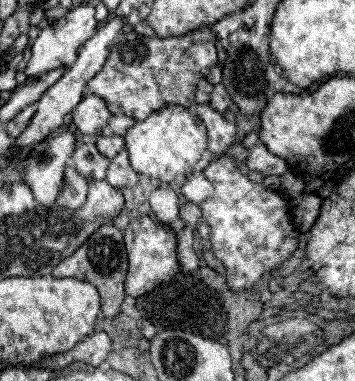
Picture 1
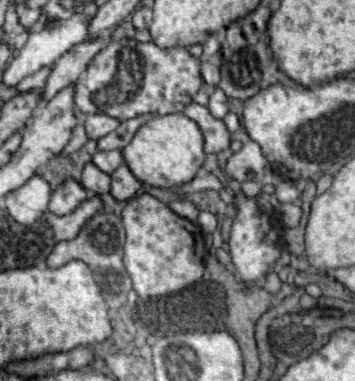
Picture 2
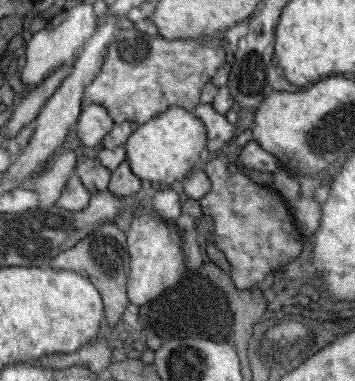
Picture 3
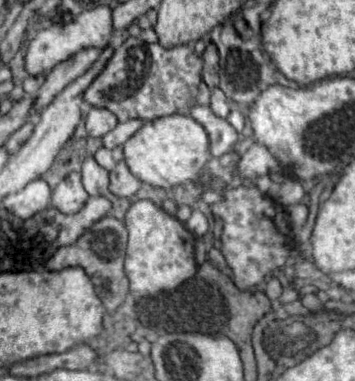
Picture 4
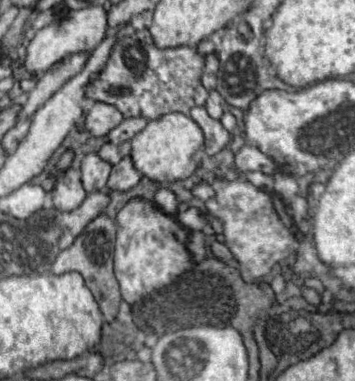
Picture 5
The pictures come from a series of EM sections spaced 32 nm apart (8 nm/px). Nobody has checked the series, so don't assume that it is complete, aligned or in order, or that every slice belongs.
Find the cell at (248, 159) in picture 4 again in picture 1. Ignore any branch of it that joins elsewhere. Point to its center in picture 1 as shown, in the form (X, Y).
(259, 159)

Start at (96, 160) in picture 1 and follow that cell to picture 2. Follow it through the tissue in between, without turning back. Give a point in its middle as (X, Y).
(97, 183)

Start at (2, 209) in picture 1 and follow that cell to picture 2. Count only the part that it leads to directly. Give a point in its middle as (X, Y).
(27, 205)

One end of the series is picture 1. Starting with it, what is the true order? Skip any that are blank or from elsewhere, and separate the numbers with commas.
1, 3, 5, 4, 2

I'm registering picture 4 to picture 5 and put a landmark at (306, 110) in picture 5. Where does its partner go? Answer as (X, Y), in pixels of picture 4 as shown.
(313, 109)

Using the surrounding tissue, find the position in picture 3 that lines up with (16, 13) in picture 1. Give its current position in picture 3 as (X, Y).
(9, 14)

